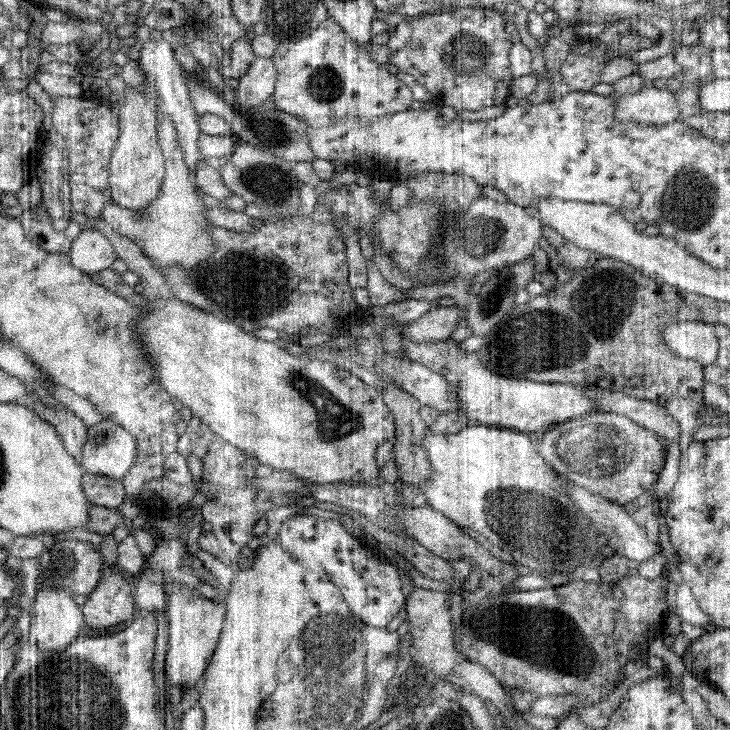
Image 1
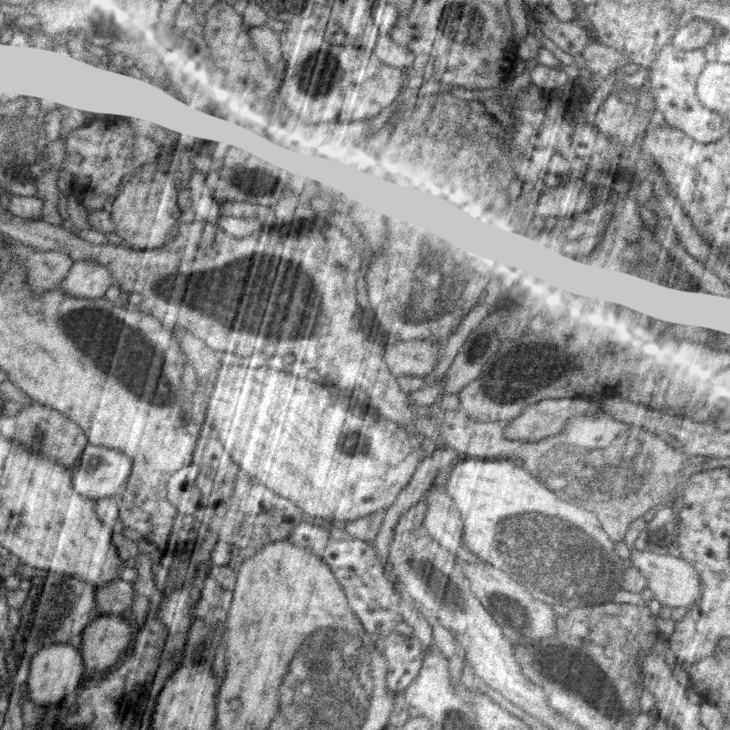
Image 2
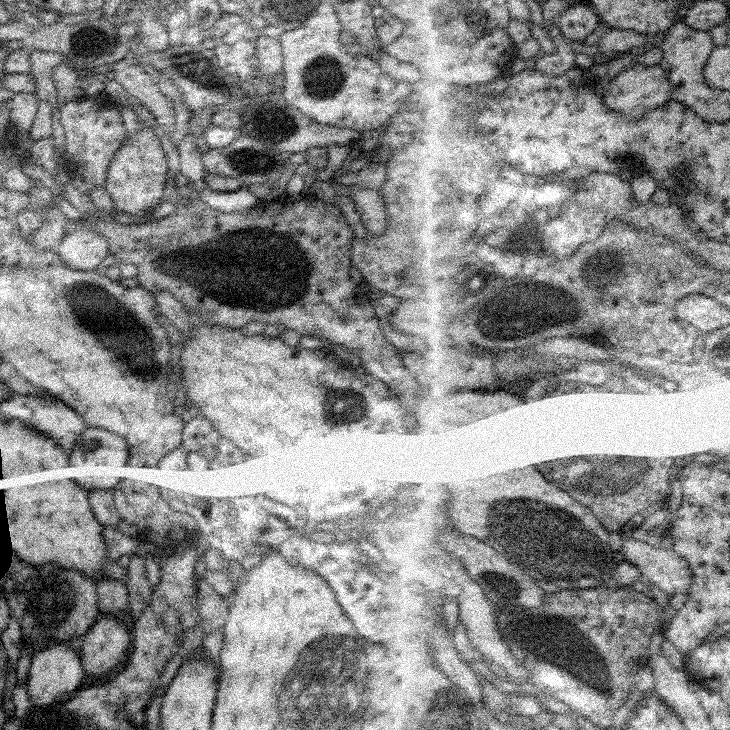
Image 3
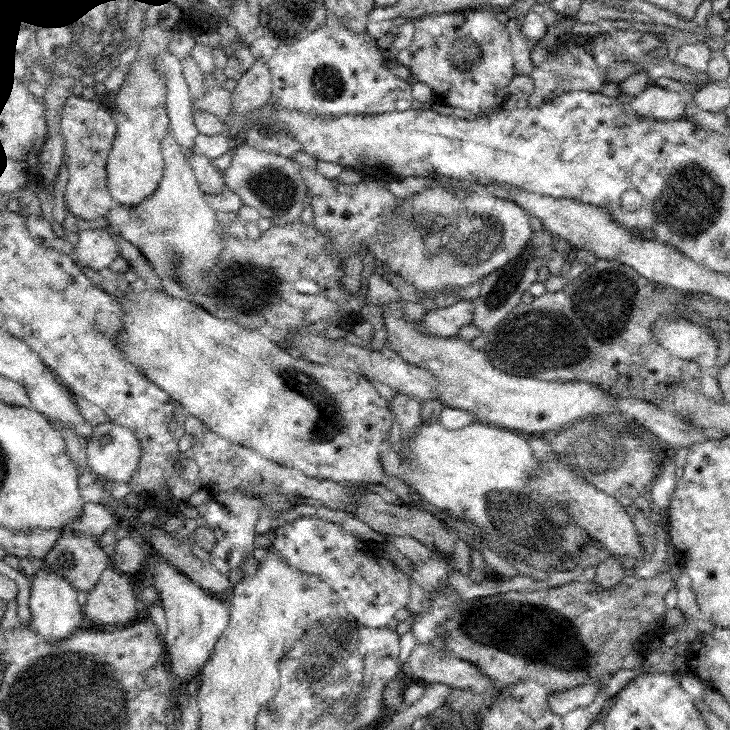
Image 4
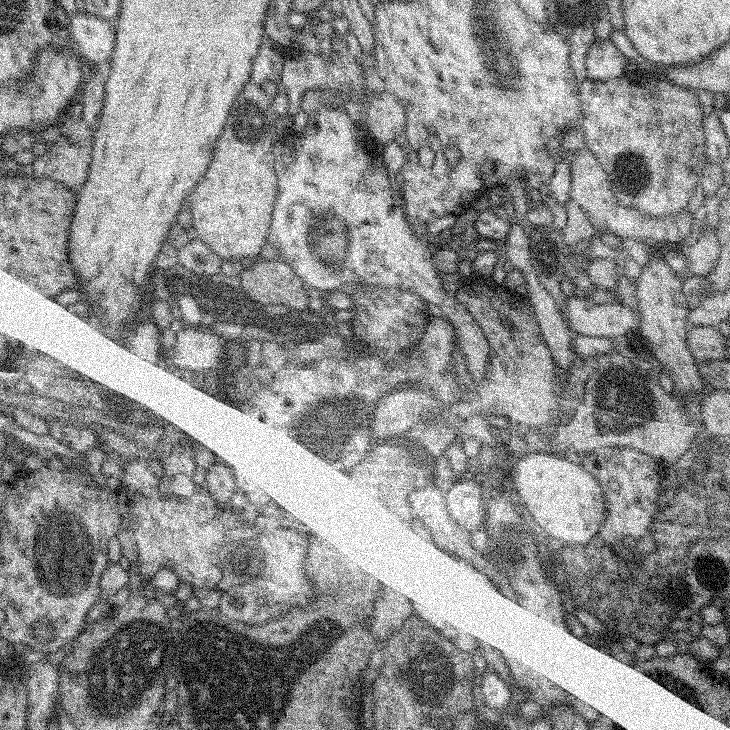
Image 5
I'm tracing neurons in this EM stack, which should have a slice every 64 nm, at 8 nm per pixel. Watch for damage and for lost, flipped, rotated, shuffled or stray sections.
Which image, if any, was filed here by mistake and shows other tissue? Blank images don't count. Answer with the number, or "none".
5

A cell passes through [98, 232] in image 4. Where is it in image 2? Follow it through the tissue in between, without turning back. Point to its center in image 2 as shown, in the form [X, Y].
[85, 280]

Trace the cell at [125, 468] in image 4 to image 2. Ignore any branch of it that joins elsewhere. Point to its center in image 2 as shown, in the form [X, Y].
[99, 473]

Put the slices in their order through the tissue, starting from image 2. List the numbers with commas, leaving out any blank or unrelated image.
2, 3, 1, 4

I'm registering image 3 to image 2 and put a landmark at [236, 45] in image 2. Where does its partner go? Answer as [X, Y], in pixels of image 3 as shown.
[242, 52]

